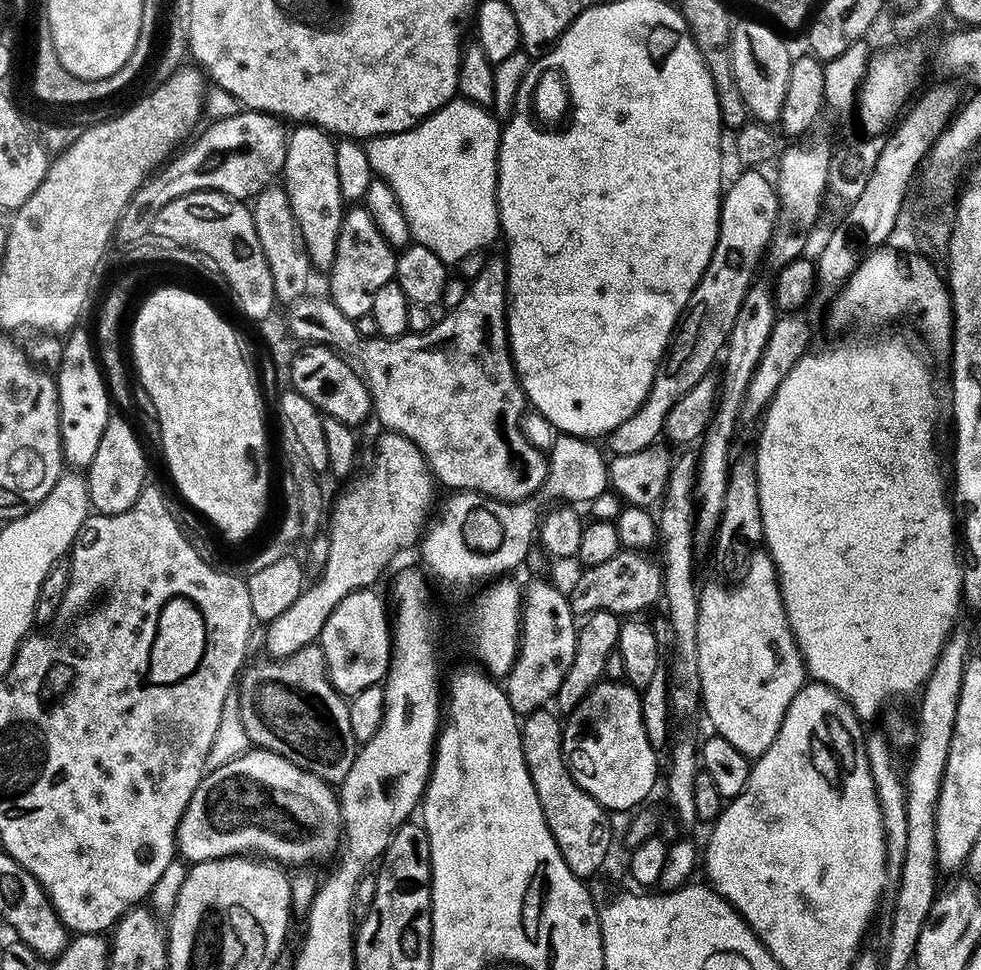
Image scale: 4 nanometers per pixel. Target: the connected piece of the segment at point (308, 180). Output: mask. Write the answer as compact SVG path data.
M300 126L288 137L288 153L282 175L282 184L294 206L294 218L302 230L302 238L308 247L313 269L331 270L338 254L338 238L342 234L342 222L346 215L344 208L344 184L340 181L340 156L336 153L337 141L321 128Z

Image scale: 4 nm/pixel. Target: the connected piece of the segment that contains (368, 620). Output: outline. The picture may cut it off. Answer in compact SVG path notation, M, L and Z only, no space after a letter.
M365 590L350 594L334 614L330 614L330 622L326 622L324 632L318 641L324 650L324 657L328 663L328 674L332 678L332 685L345 698L355 698L362 694L362 690L370 690L385 683L390 667L392 655L392 629L390 627L390 608L379 596L379 591Z

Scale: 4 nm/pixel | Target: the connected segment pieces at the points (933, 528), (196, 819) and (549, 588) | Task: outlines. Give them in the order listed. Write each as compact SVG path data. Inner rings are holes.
M852 336L833 348L824 348L821 352L816 350L804 356L802 362L790 370L786 382L782 382L759 429L760 450L755 454L754 461L758 490L761 492L763 543L780 572L780 589L792 633L796 636L800 653L804 655L804 666L808 669L809 677L815 683L825 684L827 688L835 690L864 722L874 719L887 704L903 696L923 693L930 674L934 674L942 650L953 632L957 631L960 608L965 607L958 516L950 495L949 477L948 480L944 477L944 460L936 445L936 431L939 428L940 396L936 393L936 376L927 358L915 352L911 342L904 336Z
M249 750L243 756L239 756L236 759L229 759L219 766L221 768L213 767L198 786L198 790L194 794L194 798L190 802L186 814L182 818L180 829L176 835L176 846L179 855L189 865L195 866L205 864L211 860L225 860L231 856L251 854L253 857L263 858L271 863L279 864L285 869L293 870L292 868L304 868L307 864L320 864L323 860L330 859L331 856L333 859L339 853L344 839L344 815L340 809L340 797L334 791L333 785L328 784L322 778L318 778L306 770L302 770L298 766L294 766L294 762L290 762L286 758L263 750Z
M536 580L526 588L520 657L512 667L512 673L506 677L506 691L510 698L510 706L514 706L517 716L527 718L534 712L547 709L551 705L548 703L551 700L553 703L559 697L562 682L566 682L566 674L570 674L570 666L574 666L577 635L578 617L572 610L571 599L565 593L563 596L554 585L547 584L544 580Z

